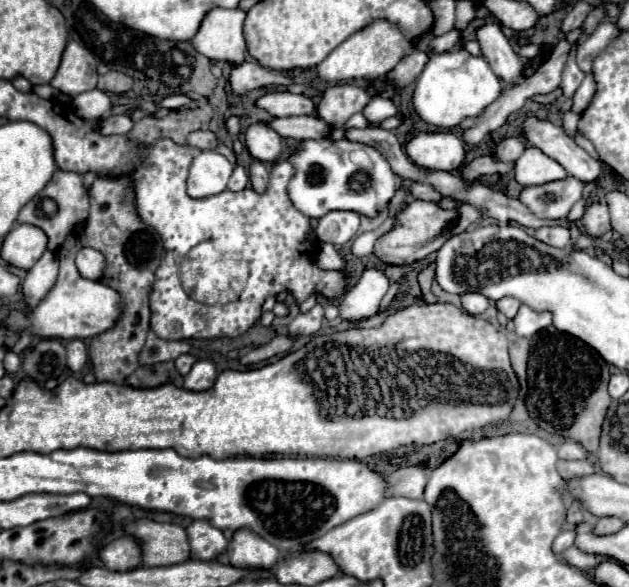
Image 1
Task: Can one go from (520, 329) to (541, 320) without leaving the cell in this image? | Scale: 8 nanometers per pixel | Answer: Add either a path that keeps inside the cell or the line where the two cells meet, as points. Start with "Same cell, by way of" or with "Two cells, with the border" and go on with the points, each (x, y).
Same cell, by way of (530, 325)

